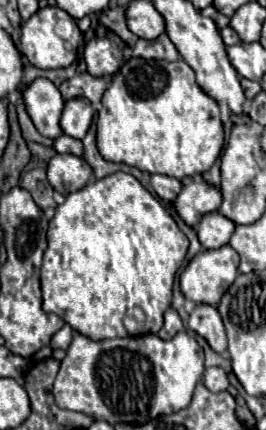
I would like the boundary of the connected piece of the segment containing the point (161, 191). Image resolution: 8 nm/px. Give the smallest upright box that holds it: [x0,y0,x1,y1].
[152,175,182,201]

